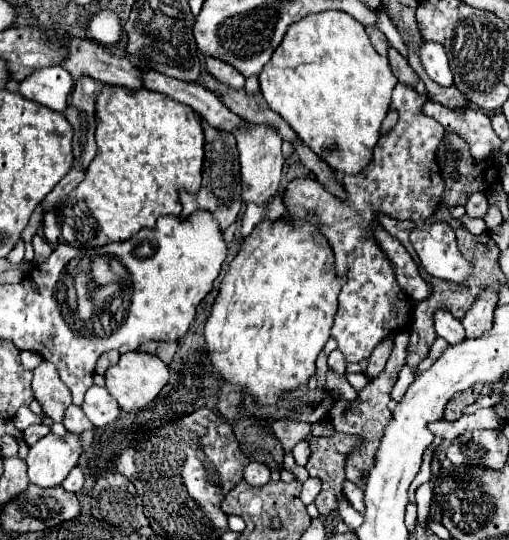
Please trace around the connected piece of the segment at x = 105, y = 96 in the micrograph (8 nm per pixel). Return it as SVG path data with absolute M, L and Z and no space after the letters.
M107 85L97 97L97 157L89 165L85 179L61 205L43 215L43 233L49 243L67 243L77 249L93 249L113 241L125 241L143 227L153 227L161 215L181 215L179 189L199 193L203 181L205 131L203 121L189 105L181 105L157 91L127 89Z

